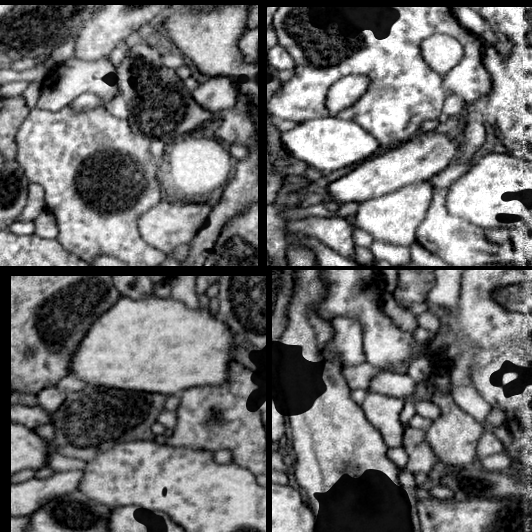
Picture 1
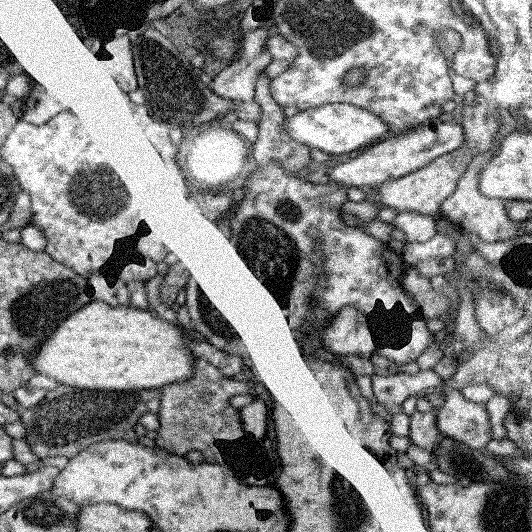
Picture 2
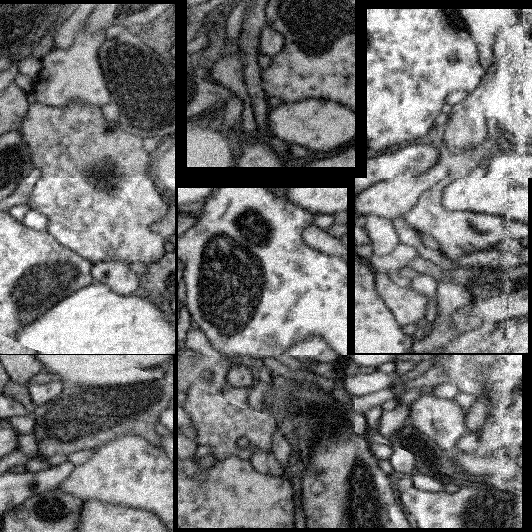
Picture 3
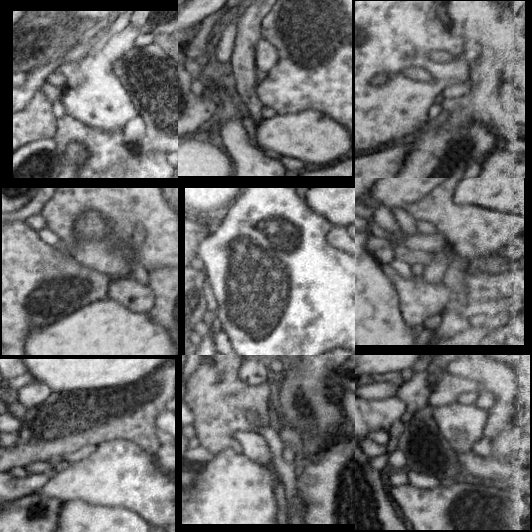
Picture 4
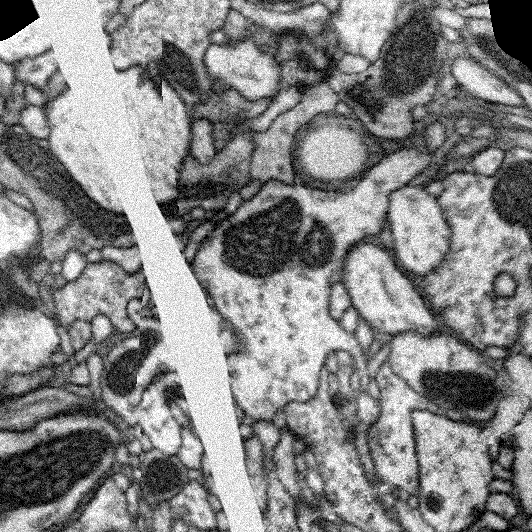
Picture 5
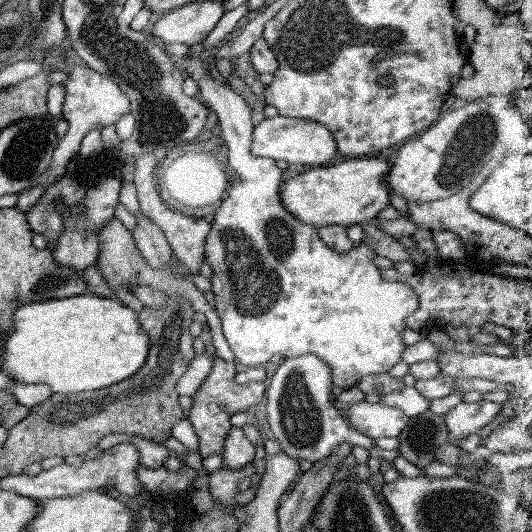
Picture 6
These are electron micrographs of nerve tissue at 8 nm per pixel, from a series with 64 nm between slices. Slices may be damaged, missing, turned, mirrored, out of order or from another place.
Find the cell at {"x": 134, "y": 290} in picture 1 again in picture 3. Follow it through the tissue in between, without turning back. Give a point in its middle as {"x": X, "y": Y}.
{"x": 117, "y": 274}

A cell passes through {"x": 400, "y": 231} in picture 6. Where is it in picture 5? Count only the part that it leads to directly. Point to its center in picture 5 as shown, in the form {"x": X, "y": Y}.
{"x": 363, "y": 335}

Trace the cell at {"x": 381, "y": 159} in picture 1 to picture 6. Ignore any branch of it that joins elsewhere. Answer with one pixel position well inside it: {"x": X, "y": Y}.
{"x": 350, "y": 194}

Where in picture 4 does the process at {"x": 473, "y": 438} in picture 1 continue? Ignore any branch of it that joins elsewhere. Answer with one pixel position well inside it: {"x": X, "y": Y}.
{"x": 462, "y": 427}

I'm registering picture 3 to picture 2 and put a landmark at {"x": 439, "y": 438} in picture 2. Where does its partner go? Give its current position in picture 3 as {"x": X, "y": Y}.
{"x": 406, "y": 438}

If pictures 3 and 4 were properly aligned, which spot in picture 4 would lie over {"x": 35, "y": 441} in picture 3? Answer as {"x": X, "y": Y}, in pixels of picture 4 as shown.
{"x": 26, "y": 441}

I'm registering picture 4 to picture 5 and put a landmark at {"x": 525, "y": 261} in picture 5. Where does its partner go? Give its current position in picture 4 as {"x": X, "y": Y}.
{"x": 365, "y": 57}

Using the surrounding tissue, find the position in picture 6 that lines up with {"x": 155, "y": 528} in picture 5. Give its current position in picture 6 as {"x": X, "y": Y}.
{"x": 469, "y": 471}

